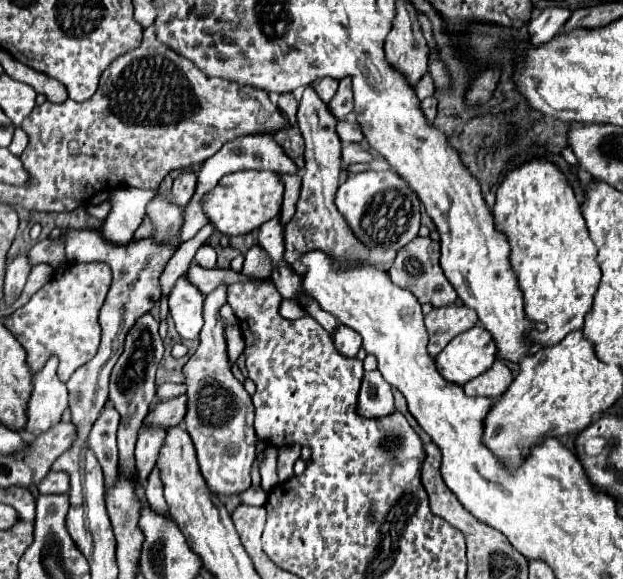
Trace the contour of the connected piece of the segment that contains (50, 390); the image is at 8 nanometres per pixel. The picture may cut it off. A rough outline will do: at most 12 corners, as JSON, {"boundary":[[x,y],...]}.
{"boundary":[[50,358],[34,374],[26,432],[40,434],[60,422],[68,390]]}

